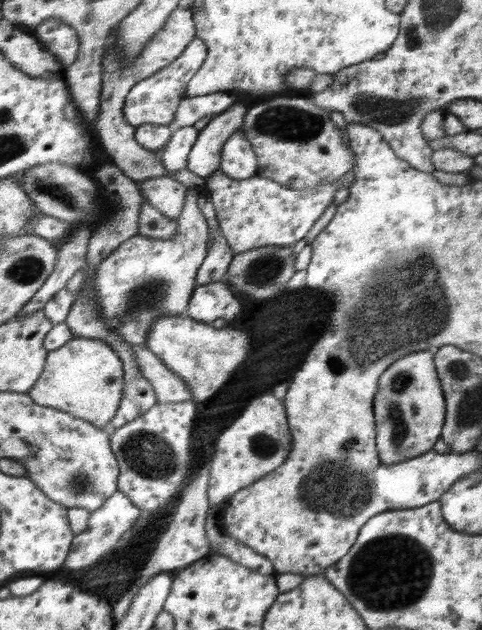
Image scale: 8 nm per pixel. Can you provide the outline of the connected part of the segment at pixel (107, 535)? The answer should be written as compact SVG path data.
M116 491L100 509L90 512L88 525L85 530L74 535L69 554L63 562L63 568L67 570L79 570L81 568L91 567L104 556L112 552L121 543L122 536L129 530L135 521L144 515L143 510L139 510L127 495Z

